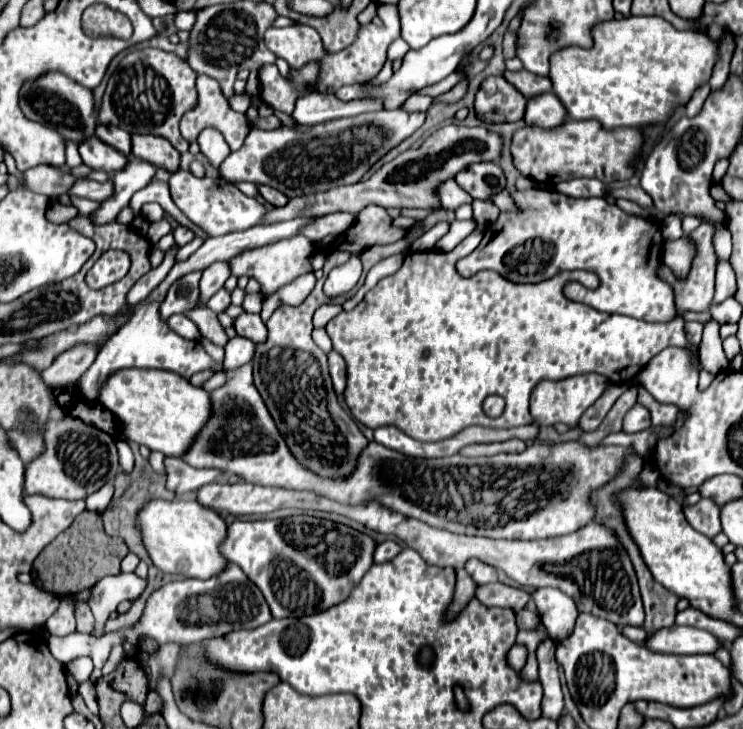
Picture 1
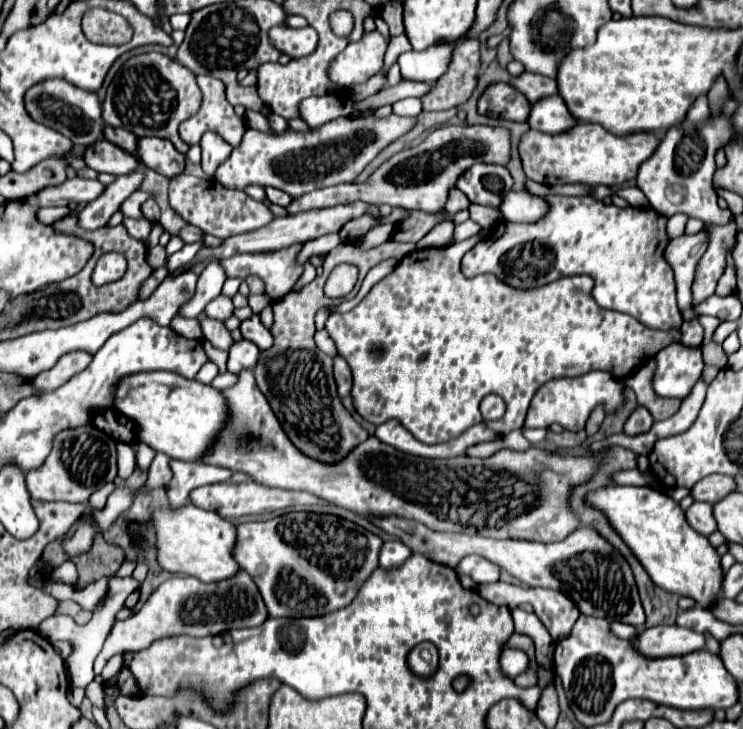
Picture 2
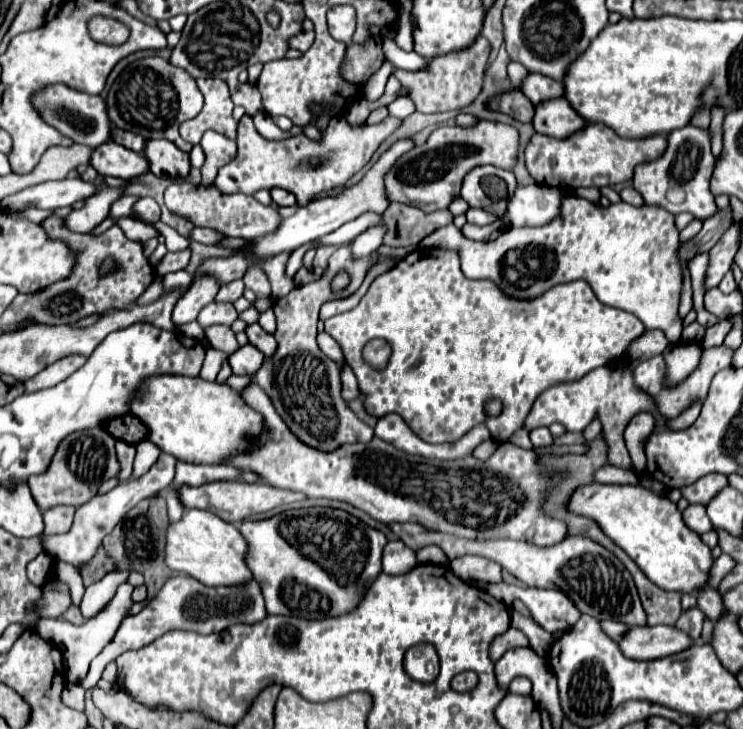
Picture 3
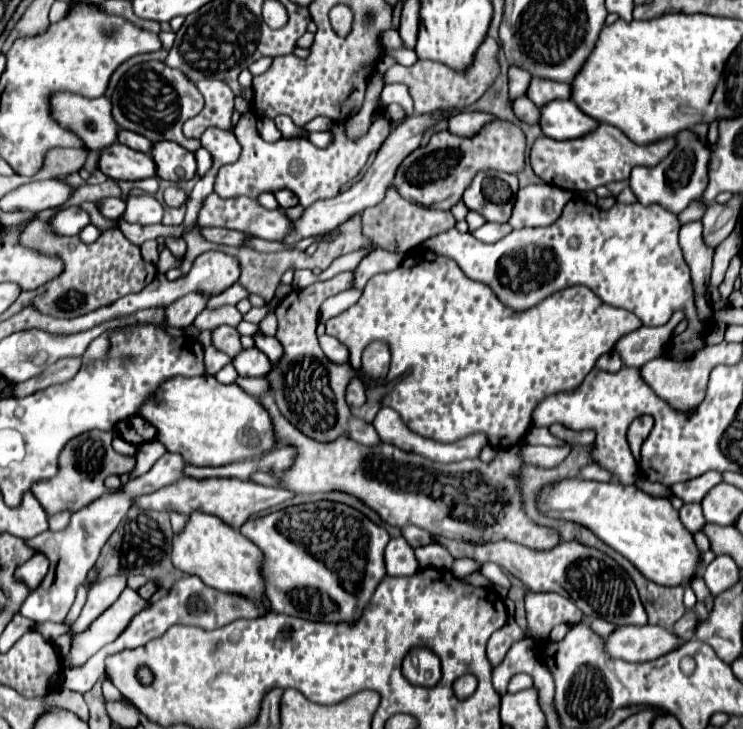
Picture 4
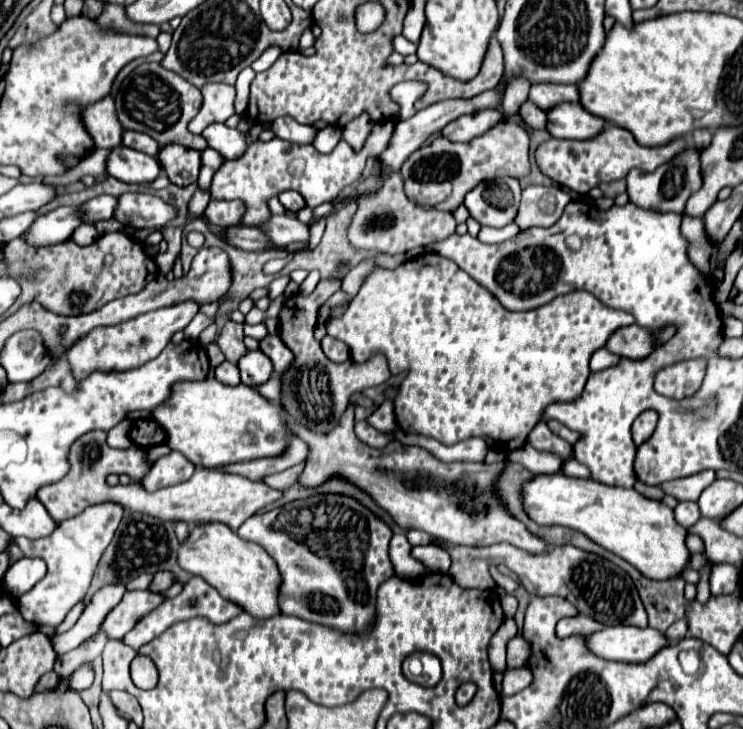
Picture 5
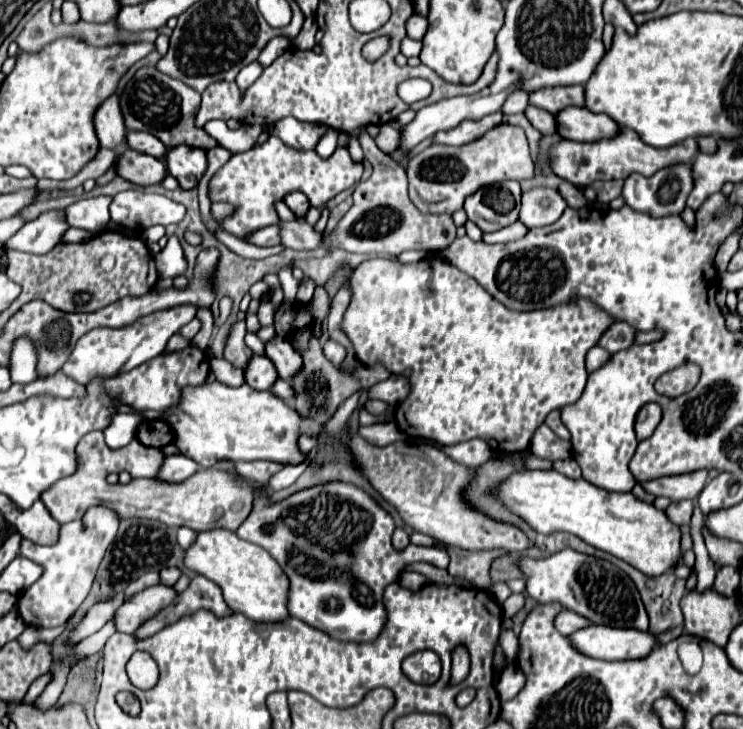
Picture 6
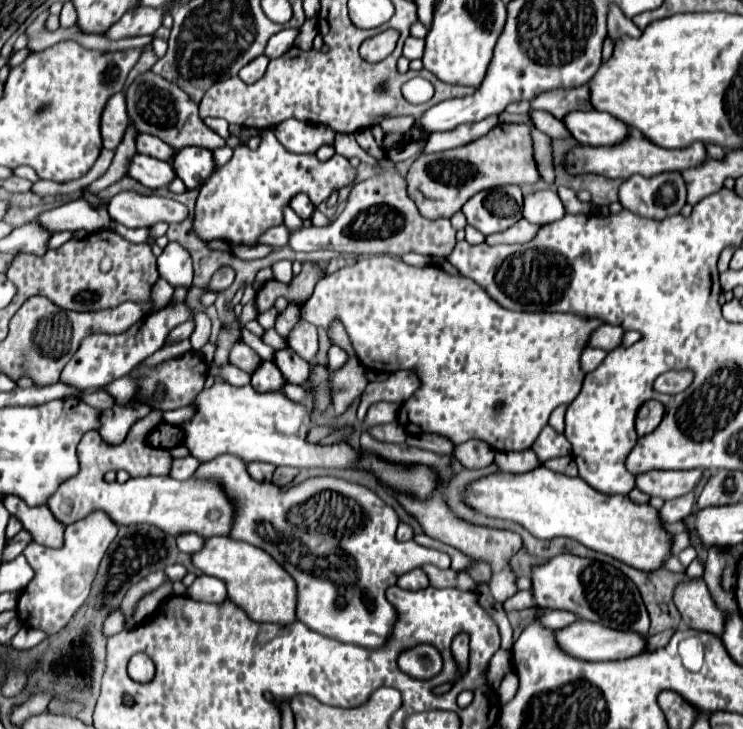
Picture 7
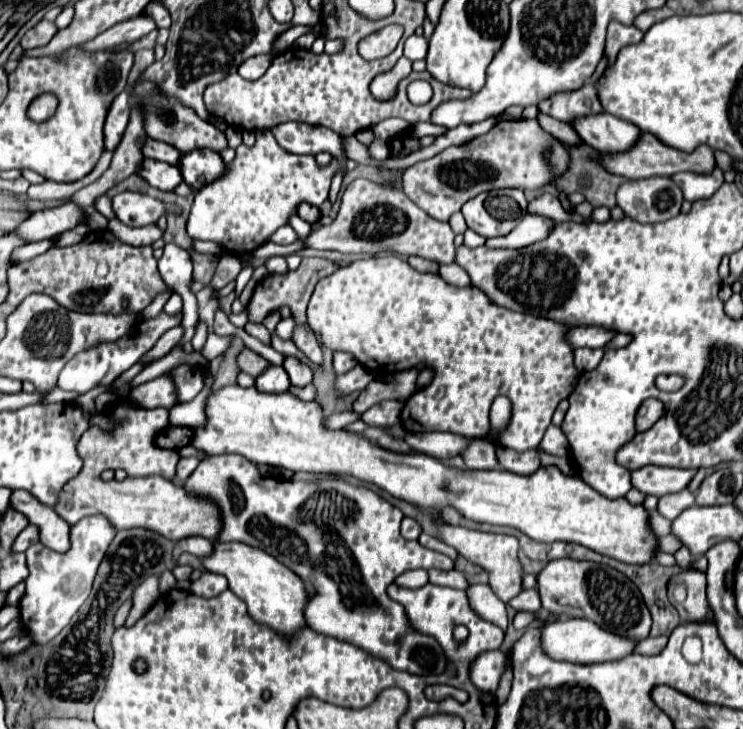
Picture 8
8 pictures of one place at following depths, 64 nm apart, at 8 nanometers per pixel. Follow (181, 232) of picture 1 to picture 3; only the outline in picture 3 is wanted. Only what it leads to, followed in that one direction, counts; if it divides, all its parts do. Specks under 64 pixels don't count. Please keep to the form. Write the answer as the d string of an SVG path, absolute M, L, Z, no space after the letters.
M194 228L190 238L196 240L196 242L202 242L202 244L220 244L226 236L216 232L216 230L212 230L212 228Z

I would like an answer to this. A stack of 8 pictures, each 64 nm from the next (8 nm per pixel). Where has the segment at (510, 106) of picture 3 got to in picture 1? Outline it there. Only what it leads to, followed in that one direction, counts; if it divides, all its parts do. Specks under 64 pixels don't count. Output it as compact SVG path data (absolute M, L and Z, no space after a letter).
M490 76L476 94L476 114L484 122L518 122L526 112L526 98L502 76Z

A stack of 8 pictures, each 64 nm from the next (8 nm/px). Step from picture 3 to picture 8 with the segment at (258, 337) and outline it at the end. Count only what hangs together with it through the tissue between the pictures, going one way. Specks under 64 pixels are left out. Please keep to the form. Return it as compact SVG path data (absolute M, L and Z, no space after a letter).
M286 358L284 360L284 370L288 372L292 386L304 388L312 382L312 370L308 366L304 366L302 362L298 362L296 358Z

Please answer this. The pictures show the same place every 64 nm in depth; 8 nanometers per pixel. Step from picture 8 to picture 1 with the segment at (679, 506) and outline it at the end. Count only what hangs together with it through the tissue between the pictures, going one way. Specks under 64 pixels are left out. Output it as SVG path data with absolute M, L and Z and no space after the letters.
M702 498L694 506L686 506L684 514L690 526L708 538L716 536L722 530L720 528L720 506L708 498Z

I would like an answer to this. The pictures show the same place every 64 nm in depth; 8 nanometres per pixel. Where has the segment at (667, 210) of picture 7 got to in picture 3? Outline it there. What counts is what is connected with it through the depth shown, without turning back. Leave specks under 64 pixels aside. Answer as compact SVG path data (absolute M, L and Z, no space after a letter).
M688 124L668 136L668 148L658 160L636 166L632 186L642 194L644 204L662 206L672 214L692 212L698 220L704 220L716 212L714 196L708 188L714 162L716 158L710 152L708 130Z

